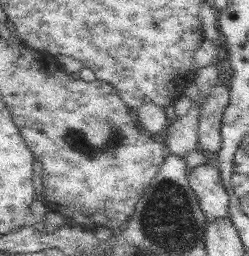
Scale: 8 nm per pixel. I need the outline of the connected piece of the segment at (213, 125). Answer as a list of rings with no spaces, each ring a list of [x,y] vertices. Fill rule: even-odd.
[[[220,83],[202,105],[200,121],[201,150],[219,153],[223,149],[223,122],[231,103],[231,86]]]

